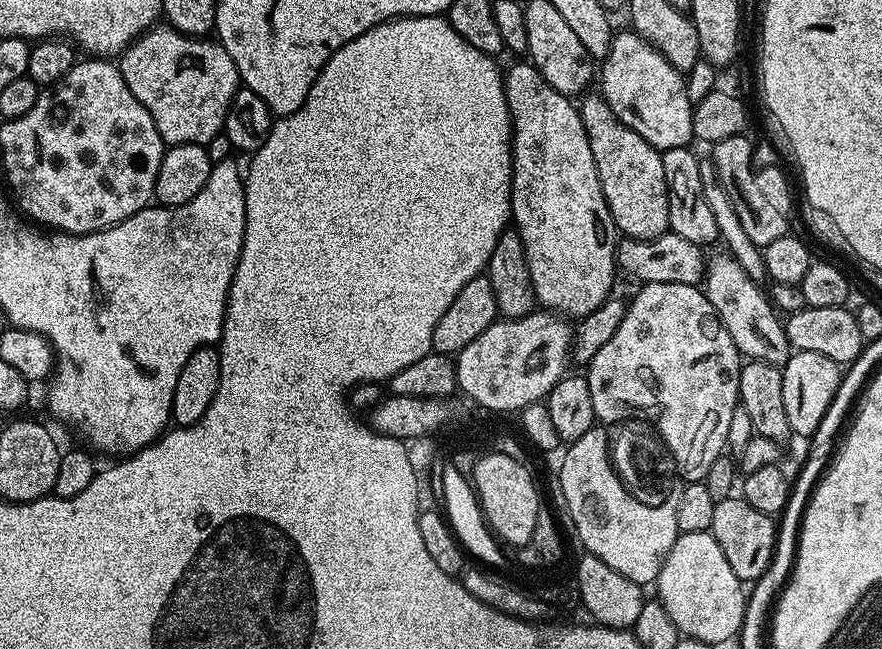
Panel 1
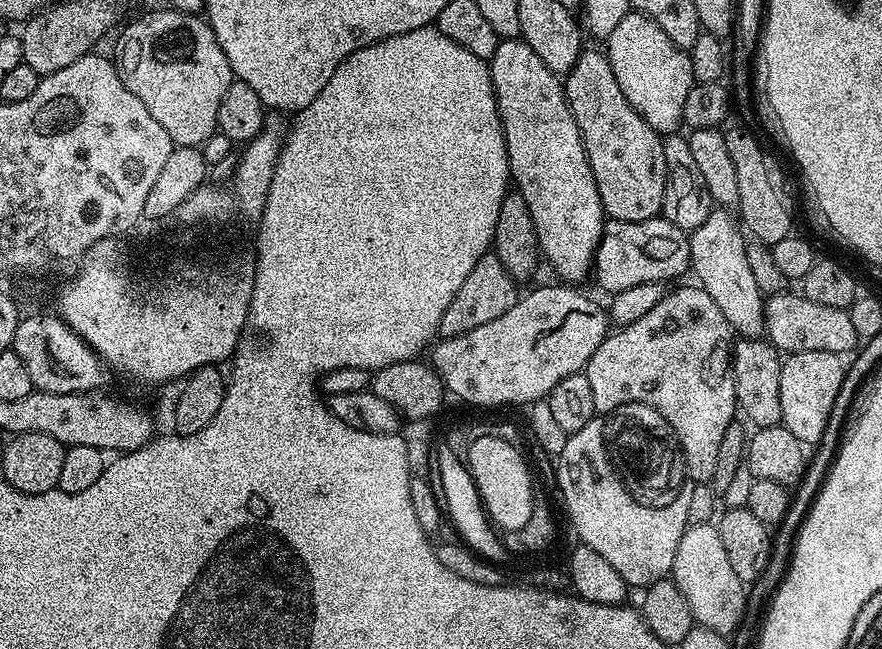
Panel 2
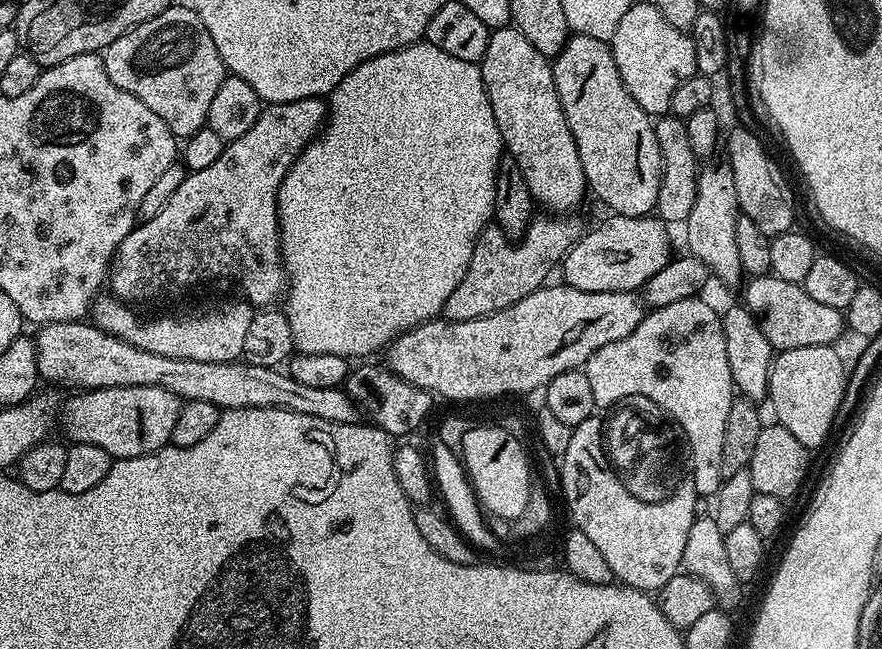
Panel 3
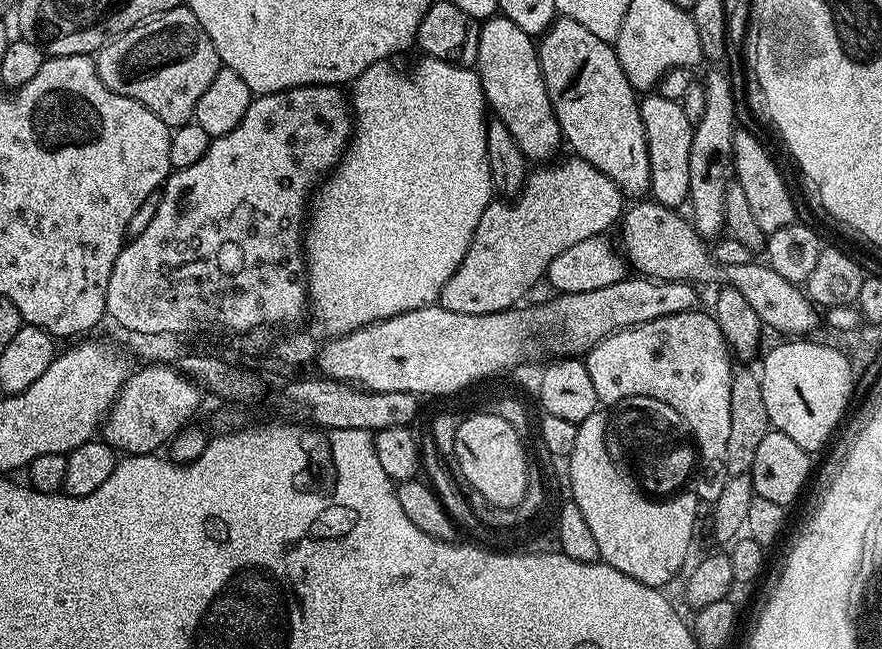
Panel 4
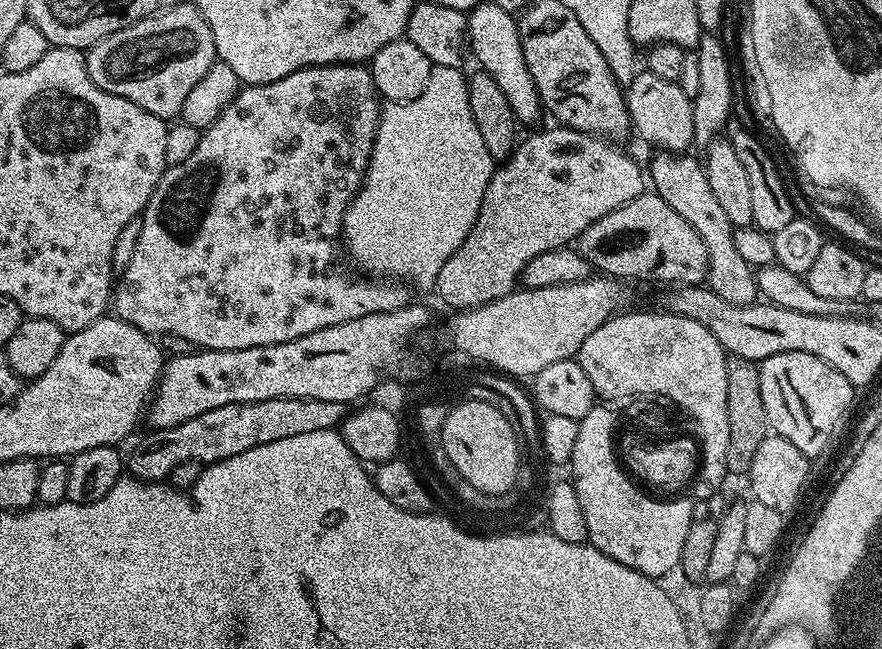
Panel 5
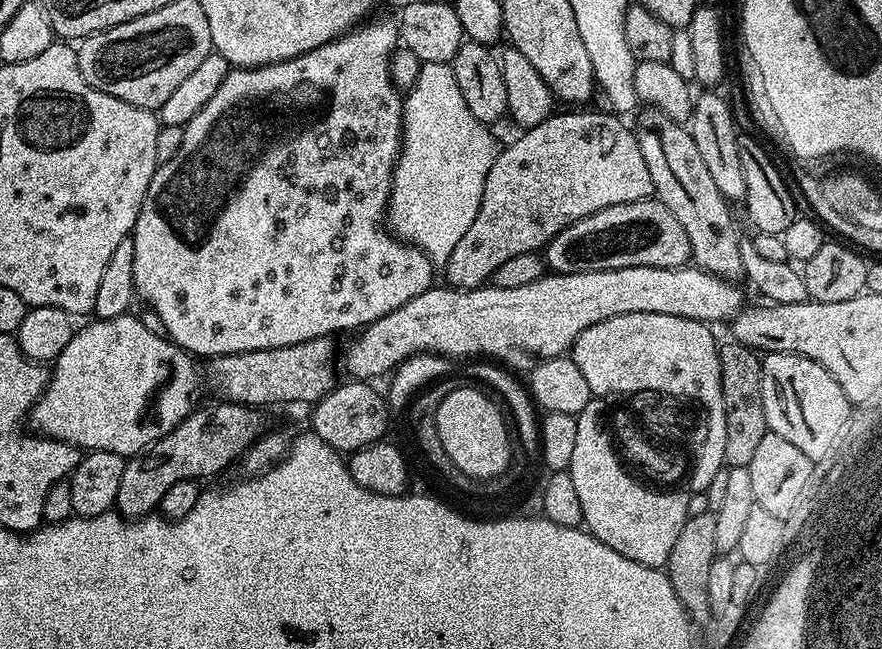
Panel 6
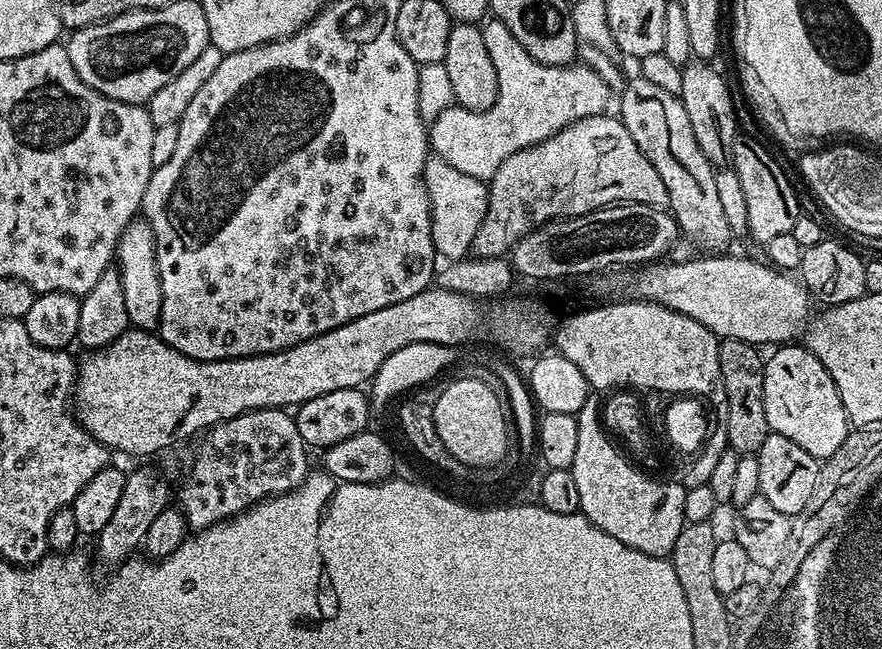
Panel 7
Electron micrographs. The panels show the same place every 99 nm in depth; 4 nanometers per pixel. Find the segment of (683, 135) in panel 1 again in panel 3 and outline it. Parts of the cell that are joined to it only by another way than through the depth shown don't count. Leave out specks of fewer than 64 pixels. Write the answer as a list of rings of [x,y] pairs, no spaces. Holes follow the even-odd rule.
[[[634,2],[630,10],[626,10],[622,22],[618,22],[618,30],[614,30],[610,47],[618,74],[622,74],[626,90],[630,90],[630,98],[653,118],[665,115],[672,107],[674,90],[678,90],[686,78],[697,75],[691,35],[683,28],[670,26],[662,13],[646,2]]]

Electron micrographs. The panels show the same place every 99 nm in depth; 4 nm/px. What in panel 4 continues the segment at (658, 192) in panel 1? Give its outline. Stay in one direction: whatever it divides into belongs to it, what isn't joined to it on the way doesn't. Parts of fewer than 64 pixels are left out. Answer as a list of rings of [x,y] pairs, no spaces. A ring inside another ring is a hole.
[[[560,16],[538,40],[542,78],[558,118],[560,135],[573,148],[581,160],[590,162],[598,170],[607,174],[628,198],[640,198],[649,191],[650,154],[646,146],[646,130],[640,117],[640,100],[635,88],[630,86],[626,74],[616,57],[615,47],[609,41],[590,34],[586,26],[574,22],[574,18]]]

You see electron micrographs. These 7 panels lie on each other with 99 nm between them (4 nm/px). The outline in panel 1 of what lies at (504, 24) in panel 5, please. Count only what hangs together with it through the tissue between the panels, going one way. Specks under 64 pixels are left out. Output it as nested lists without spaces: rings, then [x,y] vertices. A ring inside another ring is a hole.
[[[531,62],[524,64],[512,64],[503,73],[504,93],[506,102],[510,110],[512,119],[512,218],[514,231],[522,238],[522,250],[526,250],[526,262],[530,266],[530,282],[534,282],[534,294],[536,303],[541,309],[549,312],[555,312],[565,318],[583,318],[589,316],[602,302],[606,302],[613,295],[612,283],[618,277],[618,265],[616,262],[616,253],[618,251],[618,233],[616,224],[612,220],[612,215],[608,209],[606,198],[602,194],[602,182],[598,170],[594,166],[594,154],[590,154],[590,138],[584,129],[584,123],[580,117],[580,109],[569,97],[558,94],[546,78],[534,67]]]

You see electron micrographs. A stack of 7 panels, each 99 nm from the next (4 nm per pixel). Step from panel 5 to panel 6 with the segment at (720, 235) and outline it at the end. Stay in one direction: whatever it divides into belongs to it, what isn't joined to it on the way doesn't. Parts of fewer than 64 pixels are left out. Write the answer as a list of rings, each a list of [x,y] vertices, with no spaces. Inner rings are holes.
[[[648,110],[645,113],[640,120],[640,128],[635,129],[635,134],[642,150],[642,158],[646,158],[646,170],[650,170],[655,199],[661,200],[666,210],[670,210],[670,214],[678,218],[682,230],[686,230],[686,238],[690,238],[692,251],[691,263],[695,267],[723,280],[739,281],[744,274],[740,249],[742,233],[736,229],[736,220],[728,209],[731,208],[729,201],[725,200],[718,186],[714,186],[714,178],[710,178],[710,170],[706,170],[706,162],[702,162],[702,154],[698,154],[698,146],[691,131],[683,123],[671,120],[665,112]]]

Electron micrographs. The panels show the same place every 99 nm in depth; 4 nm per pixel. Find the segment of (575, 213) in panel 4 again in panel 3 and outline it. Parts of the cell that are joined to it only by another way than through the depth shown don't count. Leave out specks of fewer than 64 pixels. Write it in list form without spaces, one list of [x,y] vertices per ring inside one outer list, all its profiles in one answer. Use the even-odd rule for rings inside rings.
[[[572,214],[540,215],[533,219],[523,237],[517,240],[498,227],[484,229],[476,239],[474,254],[470,254],[470,266],[466,266],[462,282],[458,282],[454,294],[446,298],[443,319],[466,322],[474,318],[486,318],[490,314],[498,314],[498,310],[506,310],[506,306],[514,306],[514,302],[522,302],[526,294],[534,294],[534,290],[545,287],[552,267],[555,264],[557,267],[580,239],[582,227]]]

